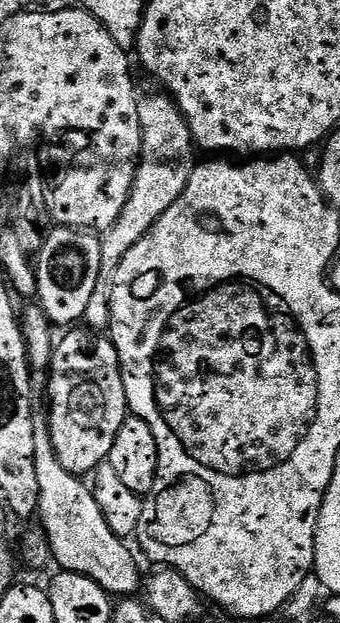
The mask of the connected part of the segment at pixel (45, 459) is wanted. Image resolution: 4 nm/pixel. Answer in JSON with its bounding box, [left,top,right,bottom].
[20,303,142,597]

